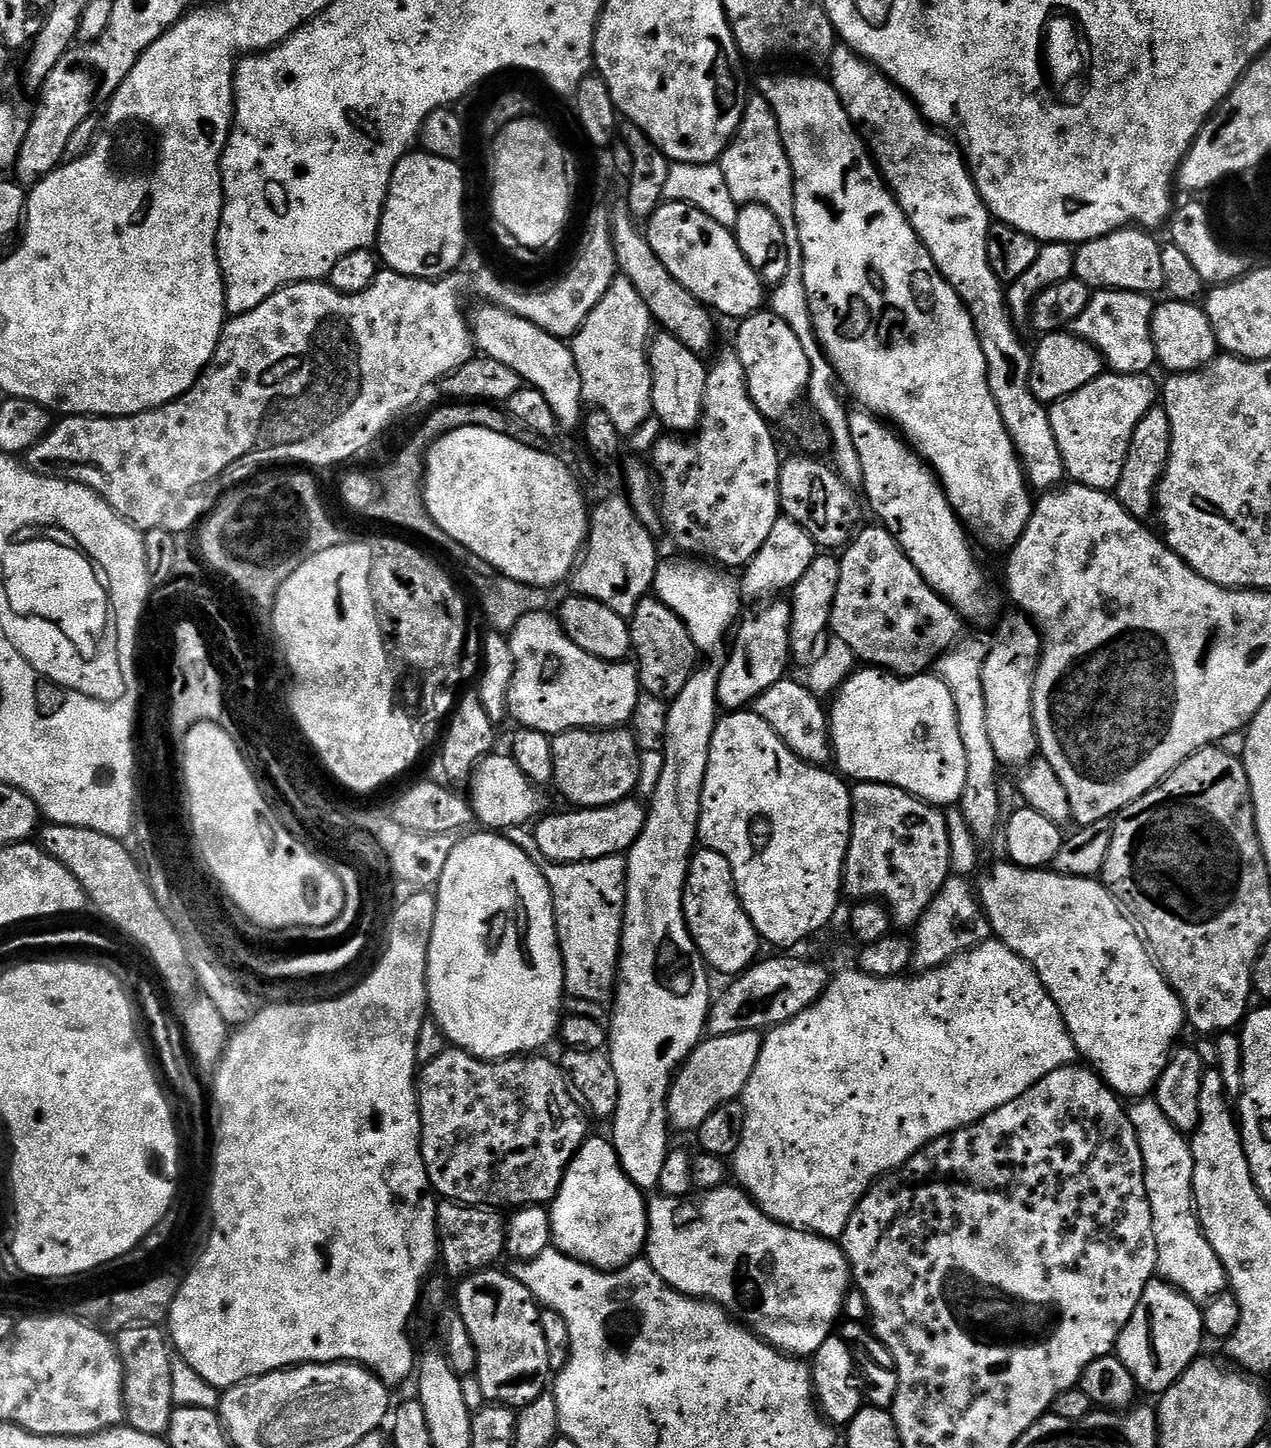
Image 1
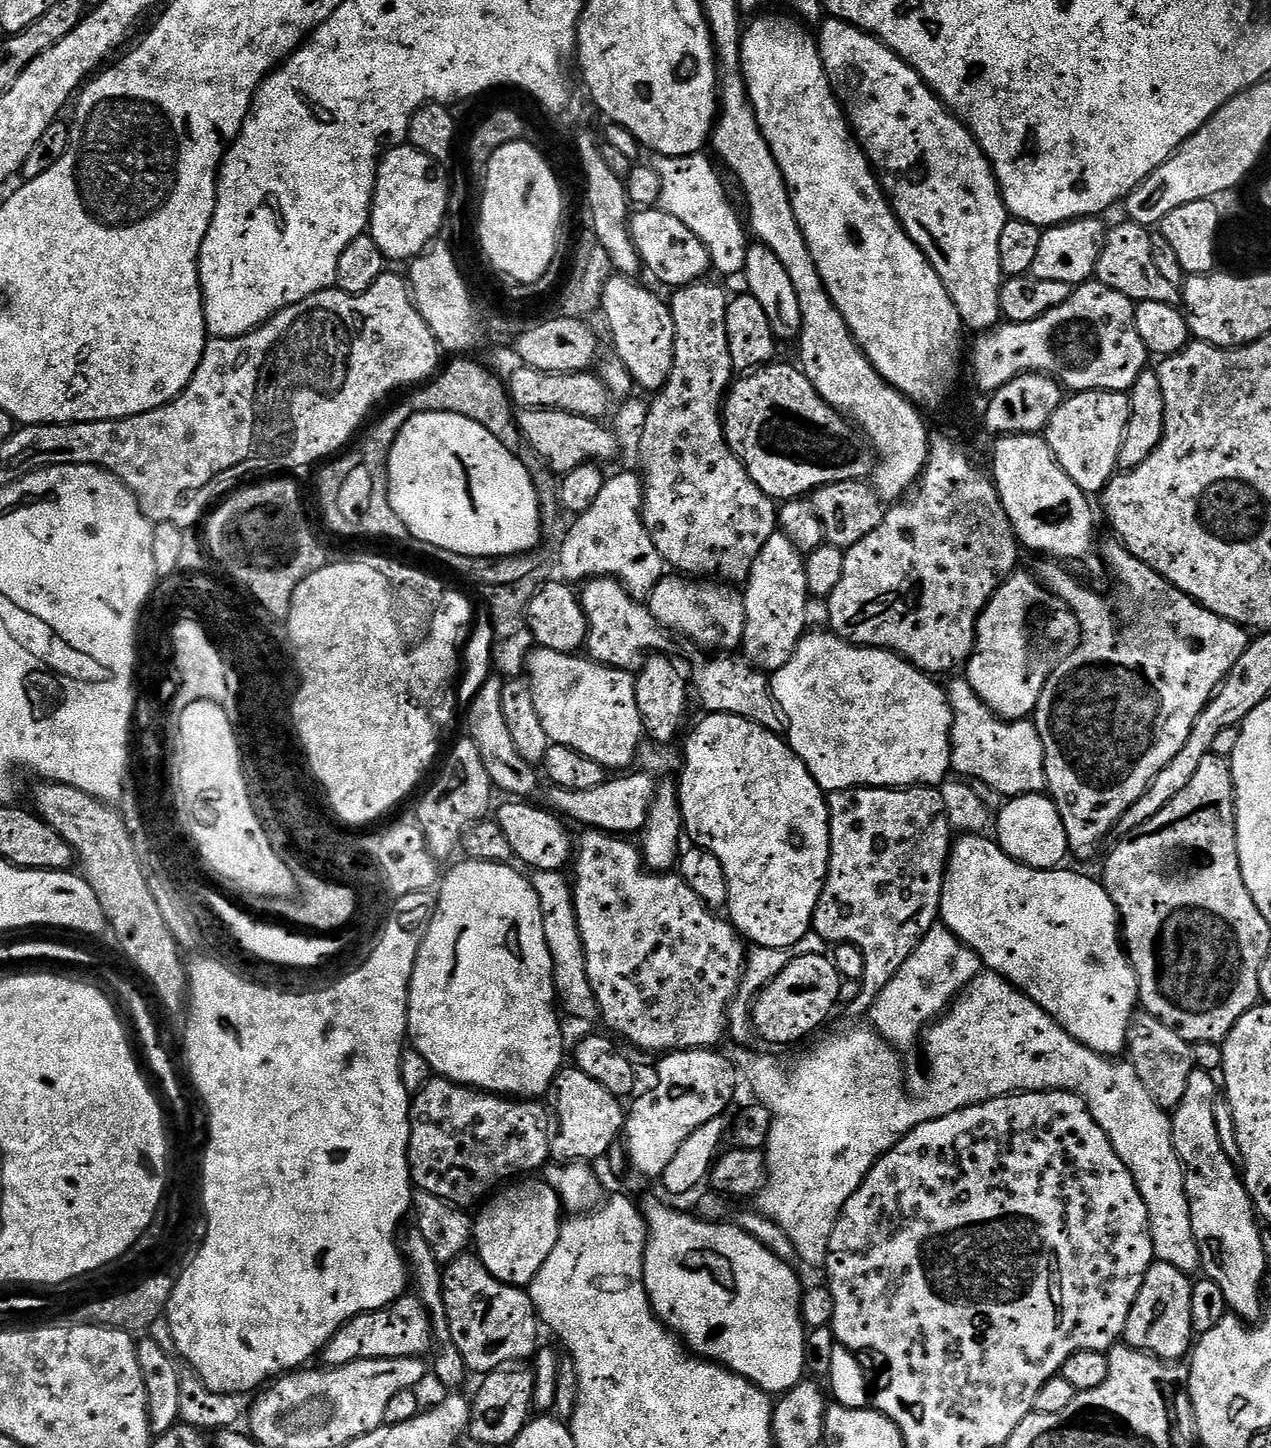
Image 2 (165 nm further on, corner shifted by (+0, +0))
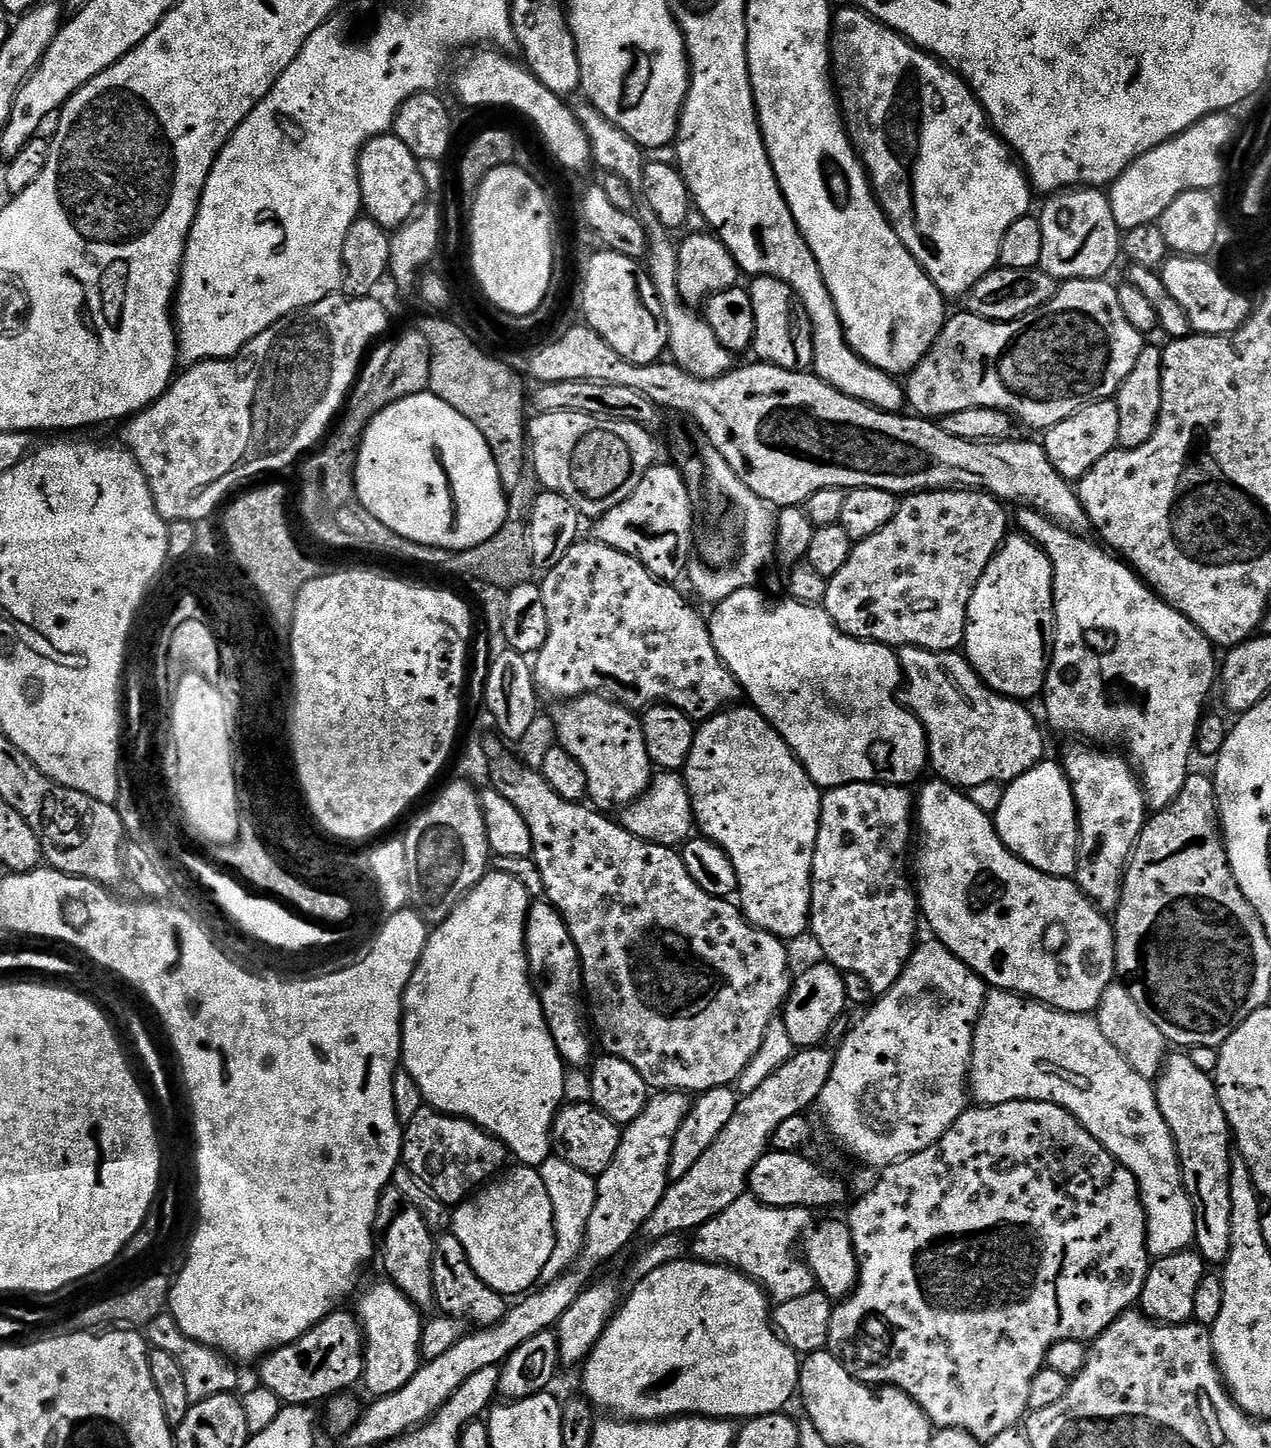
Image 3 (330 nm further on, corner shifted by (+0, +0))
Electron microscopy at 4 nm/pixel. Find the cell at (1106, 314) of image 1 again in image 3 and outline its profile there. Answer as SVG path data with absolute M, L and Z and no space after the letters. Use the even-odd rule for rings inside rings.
M1104 278L1065 280L1050 302L1017 320L987 320L967 310L957 316L949 315L922 362L907 373L907 407L920 418L943 418L958 410L993 408L1007 412L1028 428L1047 430L1093 400L1113 399L1130 370L1134 370L1138 354L1146 346L1146 336L1130 326L1118 303L1117 285L1108 282Z

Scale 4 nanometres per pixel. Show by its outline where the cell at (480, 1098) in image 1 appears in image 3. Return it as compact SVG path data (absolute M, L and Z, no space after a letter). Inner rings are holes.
M427 1106L421 1108L421 1112L414 1113L412 1121L409 1124L407 1121L404 1128L403 1167L443 1204L455 1206L489 1183L505 1167L504 1159L509 1159L510 1153L498 1137L490 1135L484 1128L479 1128L473 1120L448 1116L445 1112L437 1112L436 1109Z

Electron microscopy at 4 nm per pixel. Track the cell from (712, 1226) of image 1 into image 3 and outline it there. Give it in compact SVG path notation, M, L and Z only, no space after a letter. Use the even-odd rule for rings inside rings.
M681 1258L669 1259L667 1264L663 1264L661 1268L656 1268L653 1272L647 1272L644 1276L639 1277L635 1281L636 1289L628 1296L628 1301L623 1301L622 1306L617 1307L613 1317L609 1320L608 1325L604 1327L604 1333L600 1336L600 1341L592 1347L591 1352L588 1353L588 1359L584 1361L580 1372L580 1388L582 1396L589 1401L589 1403L595 1406L597 1409L609 1408L609 1413L615 1414L617 1417L625 1420L638 1420L641 1422L655 1422L658 1420L671 1420L678 1416L714 1416L718 1420L731 1420L747 1422L754 1416L765 1416L766 1414L774 1414L775 1412L784 1412L787 1409L787 1404L791 1402L792 1396L797 1395L800 1387L800 1366L802 1363L801 1357L798 1353L783 1339L780 1333L777 1332L773 1325L773 1309L770 1307L770 1297L763 1288L760 1287L756 1281L750 1279L750 1277L744 1275L737 1268L729 1268L727 1264L710 1264L707 1260L697 1260L695 1258L687 1258L688 1260L680 1260Z

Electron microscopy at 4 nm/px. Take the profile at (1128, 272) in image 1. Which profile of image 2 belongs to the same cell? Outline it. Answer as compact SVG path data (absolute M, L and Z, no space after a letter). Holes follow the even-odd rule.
M1123 223L1117 228L1107 229L1102 254L1096 263L1095 279L1110 286L1110 290L1118 290L1118 294L1126 294L1126 298L1136 304L1166 302L1179 305L1182 300L1181 289L1174 282L1169 282L1154 263L1153 233L1143 224Z

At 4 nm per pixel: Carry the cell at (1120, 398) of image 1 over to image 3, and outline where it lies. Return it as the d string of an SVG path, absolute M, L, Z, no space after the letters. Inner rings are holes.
M1115 399L1093 400L1076 413L1043 433L1044 452L1062 479L1078 482L1106 454L1118 447L1118 406Z

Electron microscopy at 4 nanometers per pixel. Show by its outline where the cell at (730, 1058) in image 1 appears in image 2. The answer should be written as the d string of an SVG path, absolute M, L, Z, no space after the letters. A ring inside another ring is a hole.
M688 1048L685 1052L667 1053L656 1064L654 1074L656 1085L652 1092L637 1095L631 1101L632 1108L630 1104L627 1109L622 1144L630 1168L640 1176L660 1178L674 1154L678 1154L678 1146L682 1146L698 1126L706 1126L706 1122L729 1111L727 1108L736 1096L736 1068L720 1050Z

